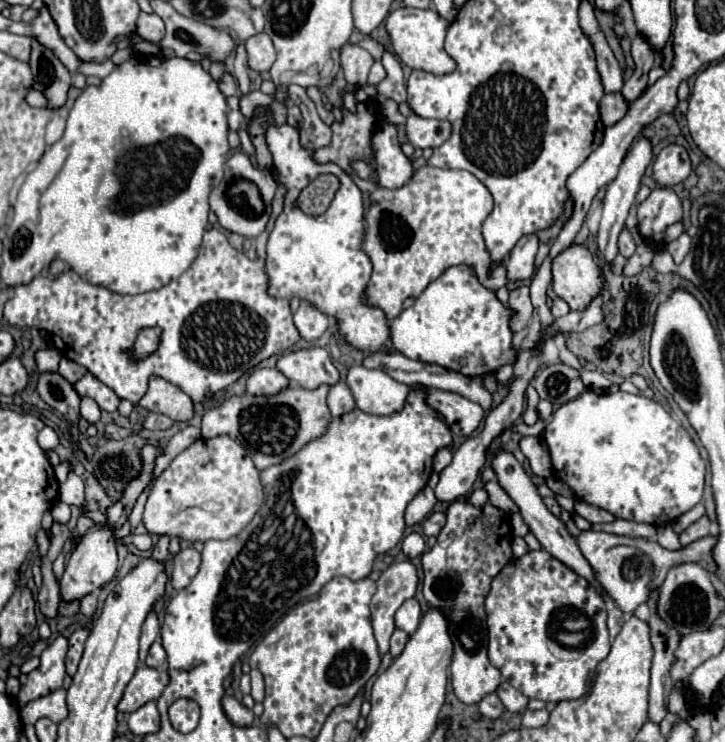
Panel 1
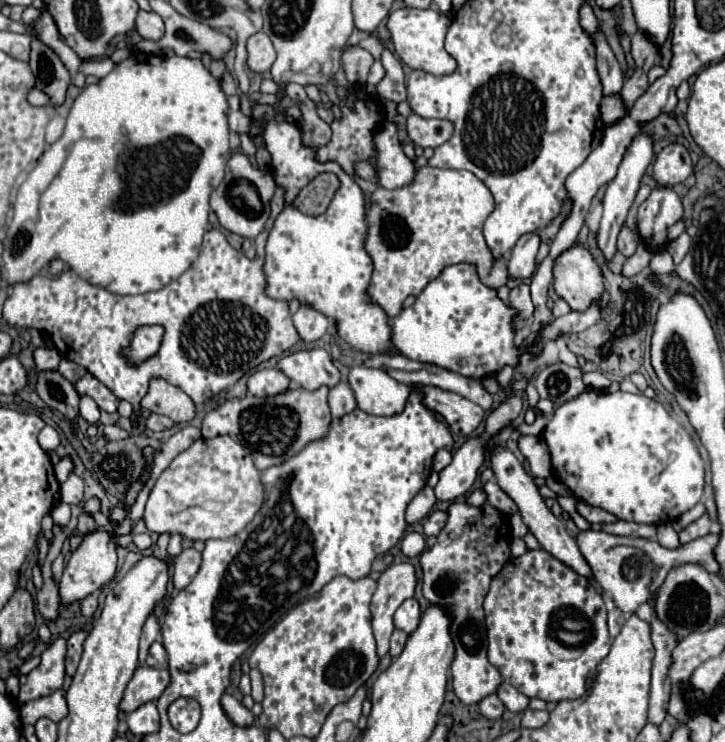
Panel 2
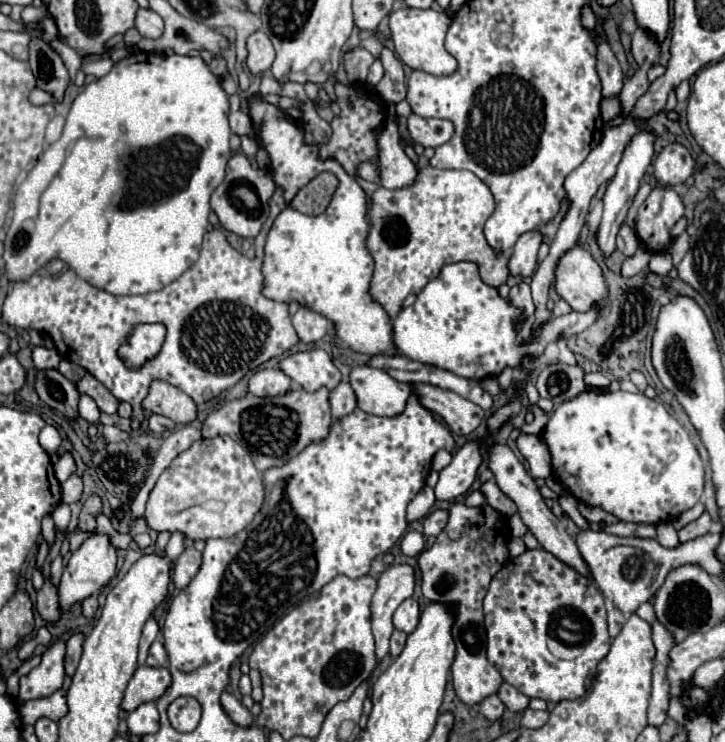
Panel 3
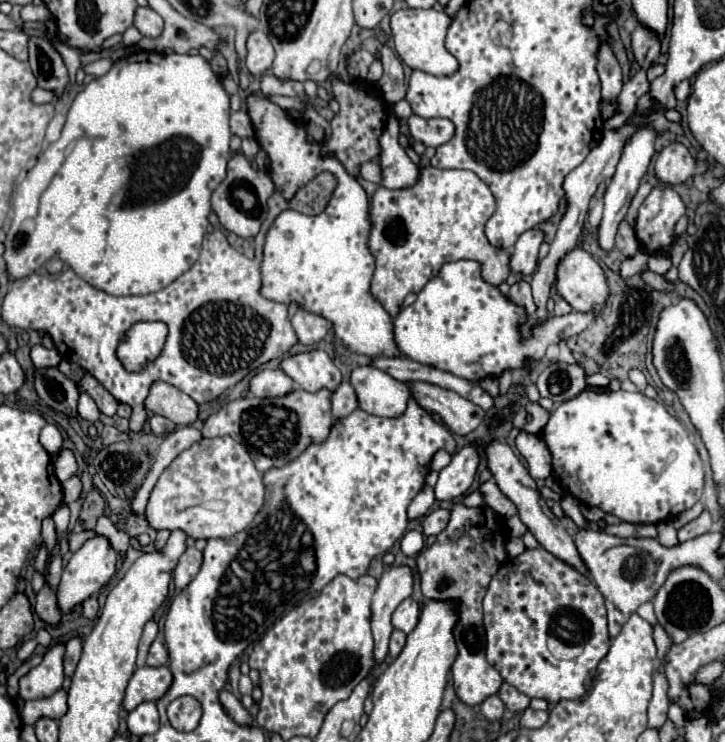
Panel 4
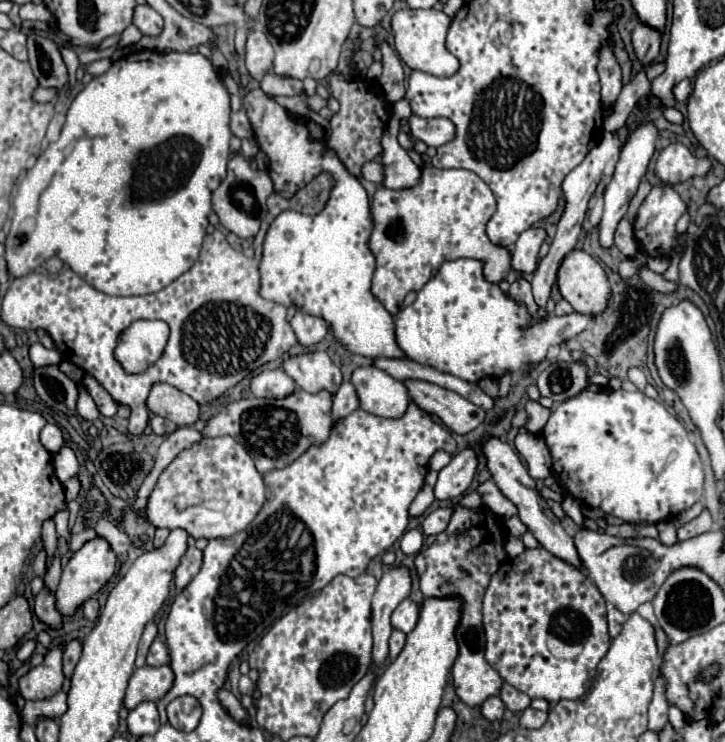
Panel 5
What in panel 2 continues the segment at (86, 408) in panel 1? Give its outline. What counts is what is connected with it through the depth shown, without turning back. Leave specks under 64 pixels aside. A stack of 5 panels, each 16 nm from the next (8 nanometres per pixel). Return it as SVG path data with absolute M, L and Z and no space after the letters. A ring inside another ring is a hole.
M82 396L80 398L80 416L84 416L84 420L88 420L90 424L96 424L100 420L100 408L98 408L98 404L92 398Z

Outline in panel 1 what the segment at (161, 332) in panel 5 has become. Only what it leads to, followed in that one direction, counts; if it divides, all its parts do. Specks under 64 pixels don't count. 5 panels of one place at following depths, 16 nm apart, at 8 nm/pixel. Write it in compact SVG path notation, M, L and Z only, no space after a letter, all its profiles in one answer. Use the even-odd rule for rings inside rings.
M158 328L142 330L138 334L138 338L136 338L136 344L134 344L134 356L142 358L142 356L148 356L150 352L154 352L156 346L158 346L158 338L160 338L160 330Z

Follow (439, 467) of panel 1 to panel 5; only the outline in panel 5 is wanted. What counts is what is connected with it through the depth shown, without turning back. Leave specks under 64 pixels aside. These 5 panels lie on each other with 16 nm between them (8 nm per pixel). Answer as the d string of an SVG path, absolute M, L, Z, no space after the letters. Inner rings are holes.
M438 450L438 452L432 456L432 460L430 460L430 468L438 472L438 470L442 470L442 468L444 468L444 466L446 466L450 460L452 460L452 456L450 456L448 452Z

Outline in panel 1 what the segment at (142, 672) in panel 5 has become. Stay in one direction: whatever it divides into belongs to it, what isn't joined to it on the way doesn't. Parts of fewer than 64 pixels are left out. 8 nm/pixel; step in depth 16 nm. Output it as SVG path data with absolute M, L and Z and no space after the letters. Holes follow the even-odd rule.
M148 666L138 668L134 678L130 680L130 684L124 690L124 696L118 704L118 712L130 714L136 708L144 706L146 702L158 700L166 684L168 684L168 672L148 668Z

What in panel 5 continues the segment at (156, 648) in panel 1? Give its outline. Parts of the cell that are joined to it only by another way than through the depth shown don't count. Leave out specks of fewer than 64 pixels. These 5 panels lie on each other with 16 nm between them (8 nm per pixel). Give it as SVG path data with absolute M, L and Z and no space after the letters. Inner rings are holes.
M156 638L152 642L146 664L148 666L164 666L164 664L168 664L168 648L166 648L166 644L160 638Z

